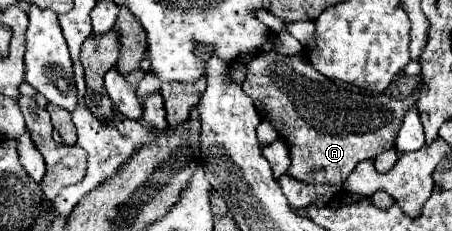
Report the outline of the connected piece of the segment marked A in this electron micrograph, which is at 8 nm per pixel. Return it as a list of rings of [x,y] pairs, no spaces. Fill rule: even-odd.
[[[264,52],[264,54],[256,54],[248,62],[242,90],[252,98],[262,120],[268,120],[272,126],[276,126],[278,136],[286,142],[290,160],[292,160],[288,174],[292,178],[298,178],[300,182],[312,182],[312,184],[342,186],[358,162],[374,160],[378,154],[388,150],[394,150],[396,154],[400,154],[396,150],[396,136],[408,110],[418,104],[418,90],[422,90],[422,82],[408,98],[404,98],[402,102],[396,102],[396,98],[392,100],[386,94],[356,94],[336,86],[336,82],[318,74],[318,70],[310,66],[304,54],[282,56],[282,54]]]

